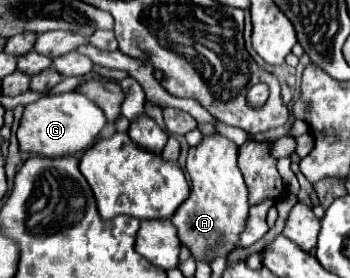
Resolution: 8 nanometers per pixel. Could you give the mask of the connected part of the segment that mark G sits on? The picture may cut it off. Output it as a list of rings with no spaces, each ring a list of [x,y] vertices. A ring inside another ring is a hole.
[[[72,90],[56,96],[46,96],[40,98],[38,102],[28,104],[22,114],[16,136],[22,152],[38,154],[46,158],[58,158],[58,156],[78,154],[90,148],[104,126],[106,126],[106,116],[102,108],[96,106],[92,100],[88,100],[84,94]]]

